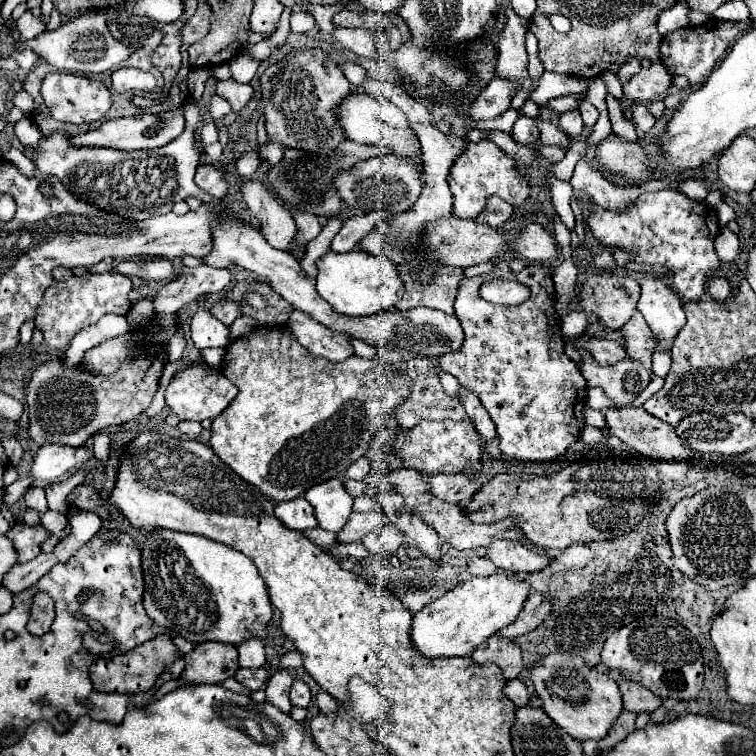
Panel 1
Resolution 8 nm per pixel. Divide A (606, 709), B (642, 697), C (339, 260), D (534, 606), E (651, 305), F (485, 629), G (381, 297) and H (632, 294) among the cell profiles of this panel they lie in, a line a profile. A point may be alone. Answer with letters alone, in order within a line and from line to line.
A
B
C G
D
E
F
H

